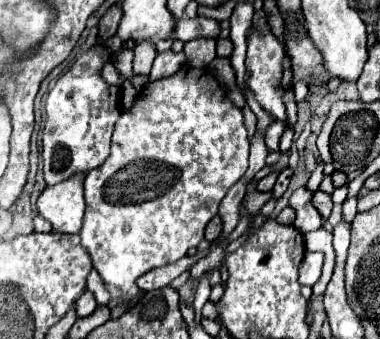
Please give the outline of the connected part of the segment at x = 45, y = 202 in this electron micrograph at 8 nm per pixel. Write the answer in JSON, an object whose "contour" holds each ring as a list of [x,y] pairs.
{"contour":[[[78,173],[68,181],[46,187],[38,199],[38,213],[50,221],[56,233],[78,233],[84,217],[84,175]]]}

